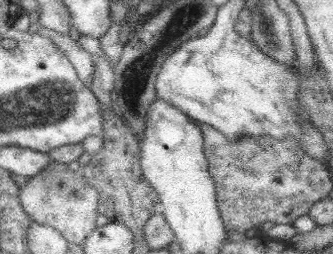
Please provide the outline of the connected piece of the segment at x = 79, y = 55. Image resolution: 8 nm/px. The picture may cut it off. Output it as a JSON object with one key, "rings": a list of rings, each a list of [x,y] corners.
{"rings":[[[40,25],[38,32],[55,40],[55,43],[59,45],[64,53],[74,58],[73,65],[77,68],[80,79],[86,85],[91,86],[94,83],[95,74],[93,72],[96,57],[91,52],[88,52],[80,43],[77,43],[77,40],[72,40],[70,35],[64,36],[64,34],[56,32],[56,30]]]}

